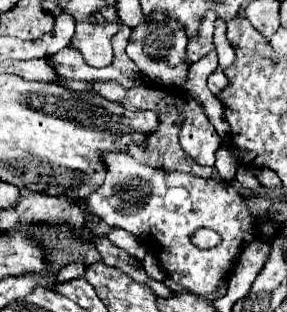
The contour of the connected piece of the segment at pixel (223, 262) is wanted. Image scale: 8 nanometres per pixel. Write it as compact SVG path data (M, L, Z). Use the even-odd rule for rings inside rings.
M105 152L101 158L107 164L107 176L101 188L83 200L87 210L93 216L99 216L107 226L131 232L143 244L147 240L173 282L193 294L213 294L219 282L235 268L245 246L255 238L245 198L229 182L149 168L125 152ZM205 226L221 236L219 246L201 250L191 244L189 236Z

